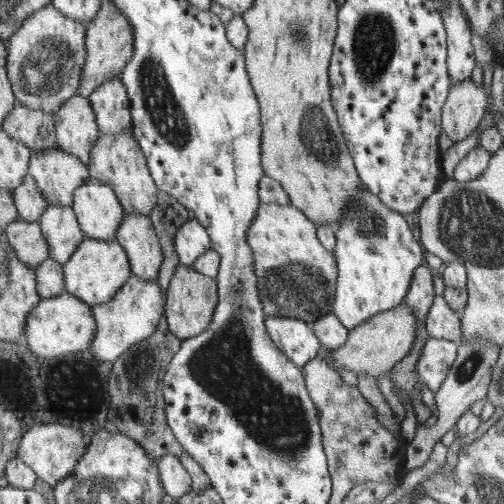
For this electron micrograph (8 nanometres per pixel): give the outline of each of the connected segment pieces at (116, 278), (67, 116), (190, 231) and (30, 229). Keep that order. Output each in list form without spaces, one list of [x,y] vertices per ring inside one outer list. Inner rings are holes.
[[[85,238],[77,247],[71,259],[64,264],[66,292],[87,302],[92,307],[107,304],[113,299],[121,287],[129,281],[132,268],[128,252],[117,240],[103,241]]]
[[[81,94],[73,96],[54,116],[60,148],[73,153],[89,167],[91,151],[102,134],[90,97]]]
[[[196,218],[188,219],[175,236],[175,248],[181,264],[193,265],[195,260],[212,248],[207,228]]]
[[[17,219],[6,230],[5,239],[12,245],[21,261],[36,268],[50,257],[50,246],[42,231],[40,221]]]

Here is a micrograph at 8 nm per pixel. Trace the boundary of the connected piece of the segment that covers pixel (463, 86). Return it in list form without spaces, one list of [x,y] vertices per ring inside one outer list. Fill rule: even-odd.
[[[469,78],[461,80],[461,82],[457,82],[457,84],[453,84],[449,88],[447,102],[443,104],[443,112],[441,112],[441,128],[443,128],[443,132],[448,136],[449,140],[455,143],[459,142],[471,135],[475,130],[483,118],[483,110],[485,110],[485,94],[483,94],[483,90],[473,86],[469,82]]]

